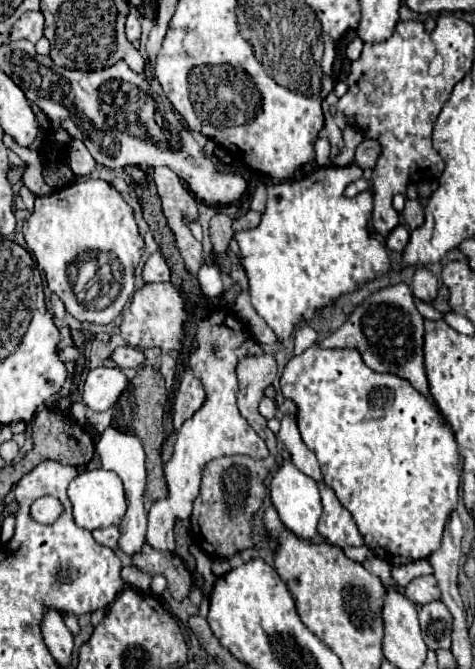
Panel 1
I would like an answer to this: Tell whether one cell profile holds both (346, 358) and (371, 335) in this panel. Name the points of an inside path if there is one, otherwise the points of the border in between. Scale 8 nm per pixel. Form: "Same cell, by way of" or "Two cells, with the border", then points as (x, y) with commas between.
Two cells, with the border (318, 344), (319, 347), (327, 349), (356, 349), (361, 354), (365, 365), (373, 371), (377, 373), (390, 373), (405, 379)

